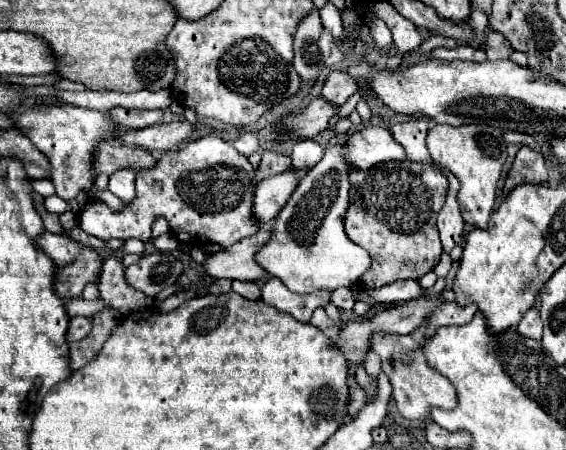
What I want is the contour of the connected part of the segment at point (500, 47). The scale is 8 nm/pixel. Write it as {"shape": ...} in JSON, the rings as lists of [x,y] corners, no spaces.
{"shape":[[[488,23],[488,27],[486,27],[486,55],[488,61],[496,61],[500,59],[510,59],[510,55],[512,55],[512,47],[510,47],[510,43],[508,43],[508,39],[504,37],[504,35],[500,35],[498,31],[494,31],[492,27],[490,27],[490,23]]]}

